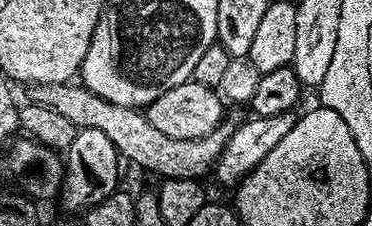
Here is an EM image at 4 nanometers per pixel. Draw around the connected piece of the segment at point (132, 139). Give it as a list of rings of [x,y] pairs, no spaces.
[[[75,81],[49,86],[32,86],[30,92],[32,92],[31,101],[37,102],[40,106],[54,108],[77,128],[103,132],[110,140],[110,144],[116,146],[116,152],[121,159],[128,161],[129,158],[134,165],[157,174],[157,179],[160,180],[165,178],[200,180],[203,179],[203,174],[211,175],[222,148],[226,148],[230,136],[237,128],[235,121],[225,120],[218,128],[214,128],[214,132],[201,138],[174,140],[174,136],[166,136],[161,130],[154,128],[154,124],[150,124],[147,113],[139,109],[123,107],[122,104],[111,103],[110,100],[103,99],[87,86],[77,84]]]

